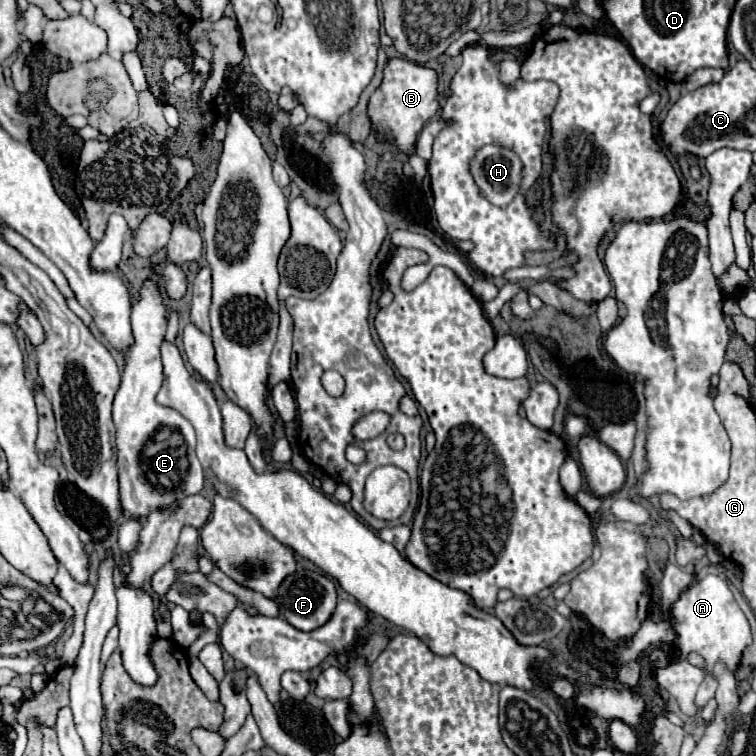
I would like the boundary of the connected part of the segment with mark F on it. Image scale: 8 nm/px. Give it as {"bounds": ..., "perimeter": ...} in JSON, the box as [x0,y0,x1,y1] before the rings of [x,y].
{"bounds":[275,570,337,632],"perimeter":[[[303,570],[301,576],[291,574],[281,582],[275,602],[279,606],[283,620],[287,620],[297,630],[311,632],[315,628],[323,626],[333,616],[335,606],[337,606],[337,590],[335,590],[335,584],[325,574],[319,574],[313,570]]]}

